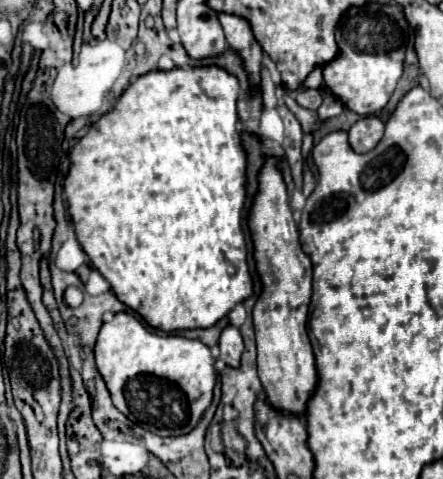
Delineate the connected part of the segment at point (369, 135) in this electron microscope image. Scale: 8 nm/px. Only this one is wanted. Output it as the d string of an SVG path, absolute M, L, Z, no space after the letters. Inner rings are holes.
M366 116L360 118L350 130L348 130L348 142L354 152L364 154L372 150L384 134L384 122L376 116Z

